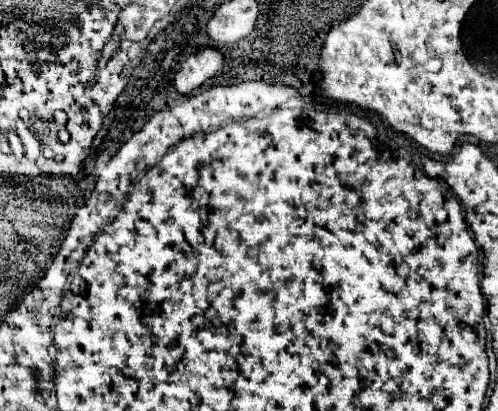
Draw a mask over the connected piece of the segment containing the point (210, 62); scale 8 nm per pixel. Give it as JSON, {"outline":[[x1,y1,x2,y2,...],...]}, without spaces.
{"outline":[[201,48,199,52,191,54,179,72,175,74,175,88,181,94,189,94,197,90,205,80,213,78,225,64,225,56,217,48]]}

